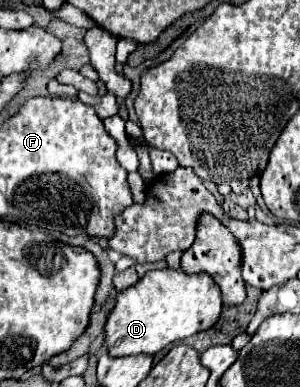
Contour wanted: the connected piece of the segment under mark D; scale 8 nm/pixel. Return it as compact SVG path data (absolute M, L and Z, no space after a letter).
M162 268L150 270L140 282L118 294L116 306L104 326L104 346L112 356L150 354L154 356L164 346L194 336L212 328L222 312L220 288L210 274L186 274L182 270Z

